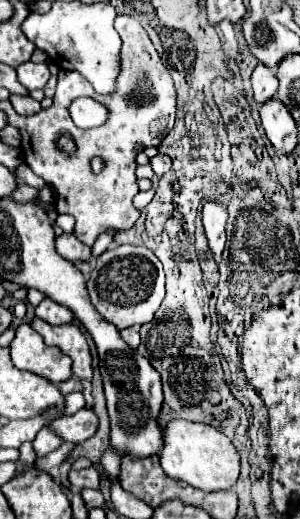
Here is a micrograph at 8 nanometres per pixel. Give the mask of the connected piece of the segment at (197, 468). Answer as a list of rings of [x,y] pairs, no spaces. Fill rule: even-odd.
[[[172,420],[164,430],[164,448],[160,452],[160,464],[170,478],[178,478],[204,492],[228,490],[236,484],[240,474],[240,456],[234,444],[216,428],[186,420]]]

